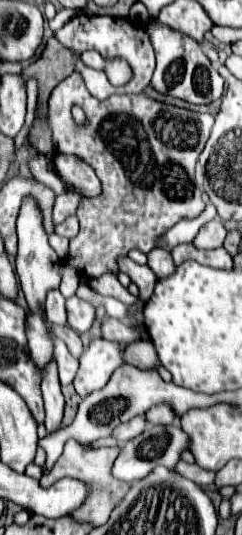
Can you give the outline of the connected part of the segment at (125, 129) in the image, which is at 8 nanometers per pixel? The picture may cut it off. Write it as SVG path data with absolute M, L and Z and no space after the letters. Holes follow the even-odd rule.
M76 71L70 77L66 77L62 83L58 83L58 87L52 91L48 101L48 121L54 135L56 151L84 157L86 163L94 167L98 179L102 181L102 195L86 199L78 209L80 233L74 239L70 239L70 251L66 263L72 265L80 275L100 277L106 271L118 273L116 267L118 255L126 255L134 247L138 247L142 253L150 253L152 249L158 247L160 237L180 219L194 219L204 211L206 203L202 199L202 193L196 191L192 173L198 155L202 153L202 147L210 137L210 129L214 125L212 113L198 113L198 111L166 105L144 93L112 95L104 101L98 101L86 91L86 85L82 83L82 75L78 75ZM74 105L80 105L88 115L90 121L88 127L82 129L74 127L70 115L70 109Z

